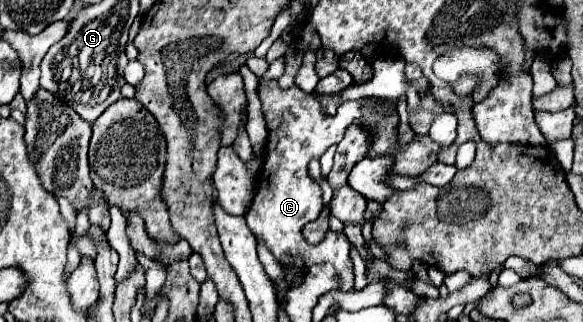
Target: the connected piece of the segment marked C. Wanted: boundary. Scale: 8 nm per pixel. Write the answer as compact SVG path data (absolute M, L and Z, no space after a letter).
M265 80L259 82L257 86L257 96L261 100L261 110L267 122L267 146L265 146L265 168L263 176L267 182L267 192L255 196L249 212L245 214L247 226L251 228L253 234L257 234L275 260L281 266L313 266L321 262L333 264L337 270L339 278L339 290L341 292L353 292L355 290L355 278L353 278L353 262L349 258L349 242L343 234L329 232L325 240L317 246L311 246L303 240L301 228L315 220L319 212L323 210L323 190L317 180L309 176L309 162L313 158L323 156L323 152L331 146L341 142L345 128L353 120L363 120L367 114L367 106L375 108L375 114L381 118L391 118L399 116L397 114L397 104L389 100L379 100L379 98L361 98L353 102L345 102L339 106L335 116L321 116L319 102L311 96L305 94L299 88L289 88L283 90L277 86L277 80Z

